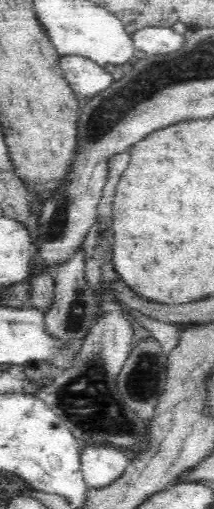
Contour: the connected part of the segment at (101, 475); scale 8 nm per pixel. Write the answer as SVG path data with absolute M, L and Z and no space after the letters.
M83 442L80 449L79 470L87 488L101 488L115 480L128 465L131 456L126 451L111 446L103 446L103 442Z

